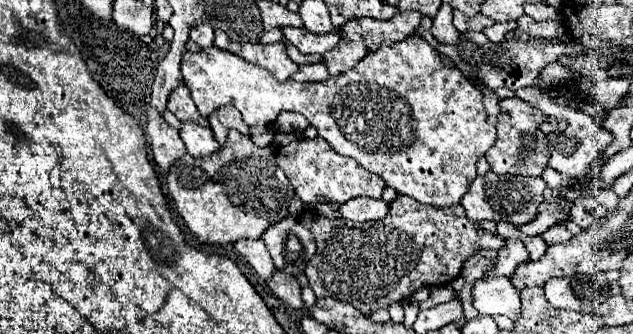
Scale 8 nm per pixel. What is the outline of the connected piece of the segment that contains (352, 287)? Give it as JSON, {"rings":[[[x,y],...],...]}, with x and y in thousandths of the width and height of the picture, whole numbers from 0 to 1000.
{"rings":[[[629,584],[616,608],[616,632],[610,638],[610,650],[597,662],[562,668],[543,650],[518,656],[499,638],[480,638],[471,650],[471,662],[493,692],[502,740],[499,763],[493,769],[493,781],[487,781],[480,805],[487,853],[493,859],[499,889],[518,883],[537,901],[550,901],[578,943],[591,937],[594,925],[610,925],[619,907],[645,895],[657,865],[670,853],[682,859],[682,853],[714,847],[714,835],[727,823],[733,781],[752,763],[755,746],[790,746],[796,734],[796,716],[774,704],[758,680],[758,668],[746,668],[727,614],[689,626],[689,620],[664,614],[641,584]]]}

